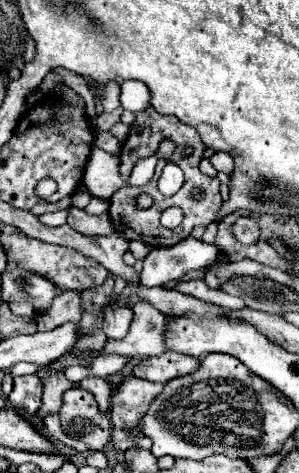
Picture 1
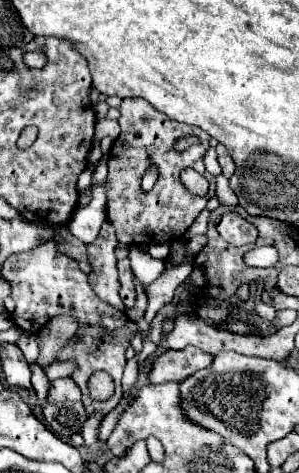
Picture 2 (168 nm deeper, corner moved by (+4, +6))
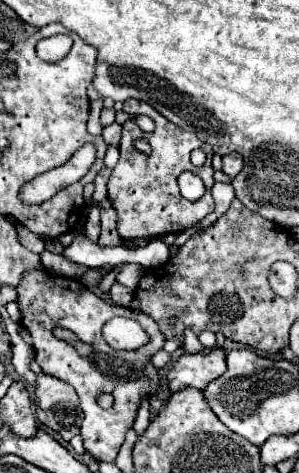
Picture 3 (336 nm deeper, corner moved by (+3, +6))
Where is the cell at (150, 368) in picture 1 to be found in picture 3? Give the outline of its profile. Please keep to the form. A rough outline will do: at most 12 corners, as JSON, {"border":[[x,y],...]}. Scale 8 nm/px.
{"border":[[182,354],[168,374],[172,392],[206,390],[226,370],[226,354]]}

